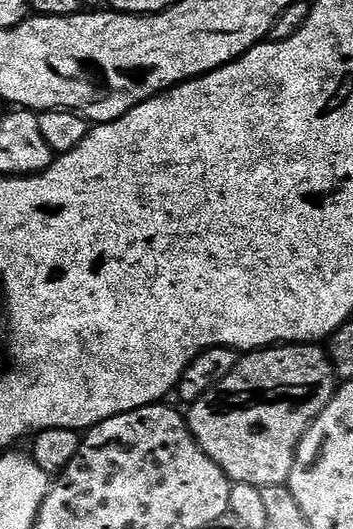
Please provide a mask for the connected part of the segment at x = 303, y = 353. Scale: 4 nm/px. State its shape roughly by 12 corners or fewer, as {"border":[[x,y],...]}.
{"border":[[318,344],[251,350],[188,421],[231,483],[287,485],[336,389]]}

